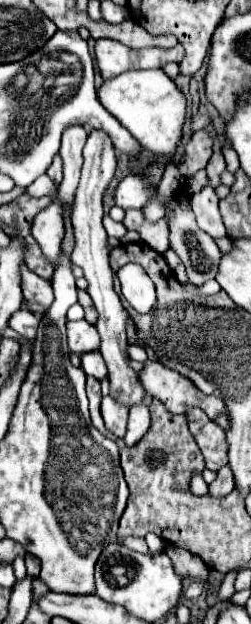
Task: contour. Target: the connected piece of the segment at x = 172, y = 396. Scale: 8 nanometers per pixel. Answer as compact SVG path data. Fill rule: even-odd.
M146 361L138 371L138 381L146 395L162 401L170 413L186 413L190 407L200 407L222 429L228 427L226 409L220 399L204 395L188 377L166 369L162 363Z

